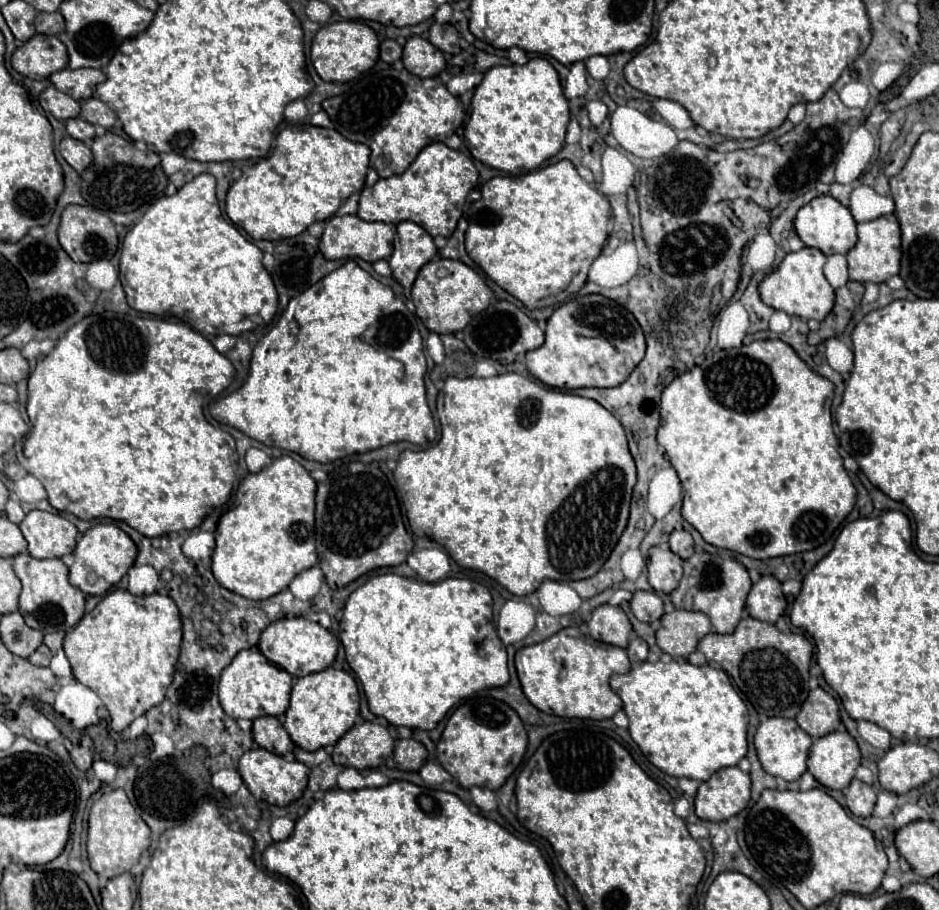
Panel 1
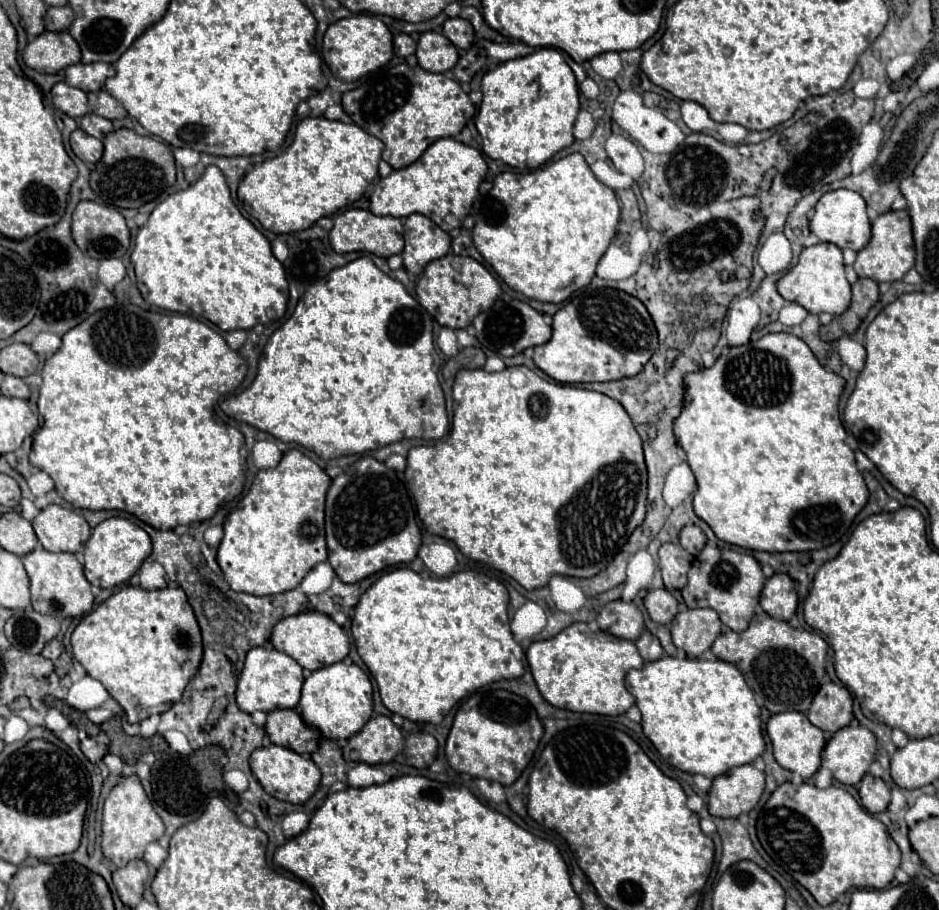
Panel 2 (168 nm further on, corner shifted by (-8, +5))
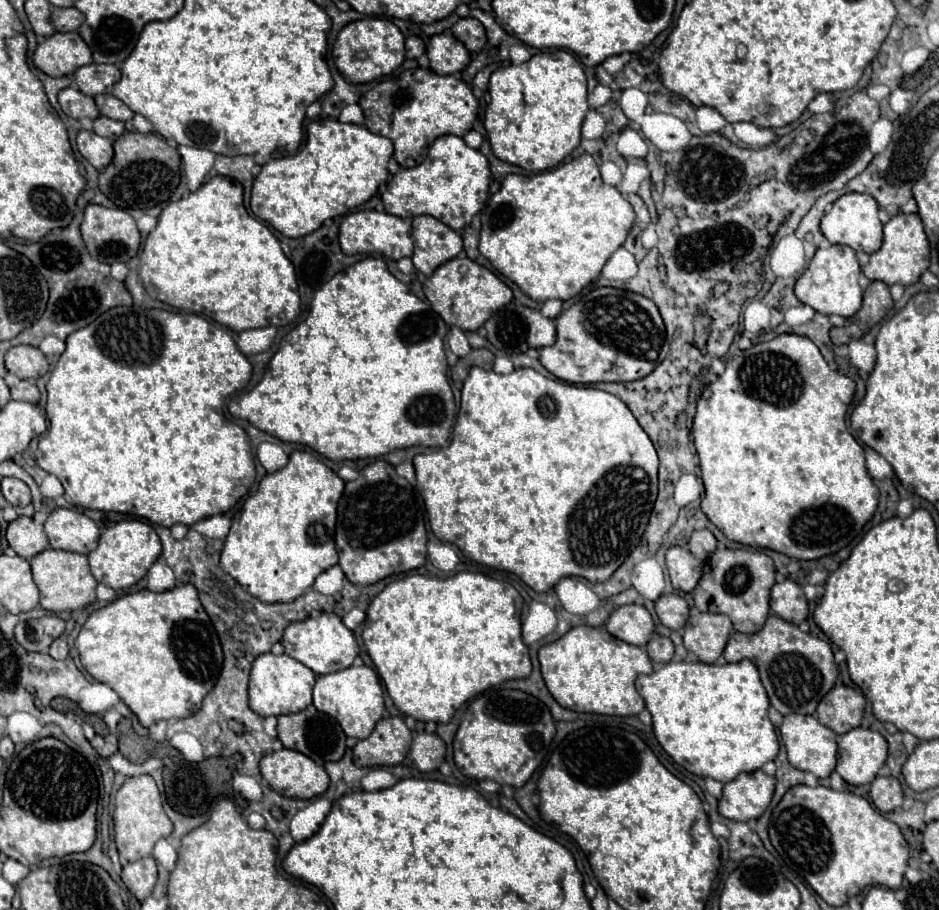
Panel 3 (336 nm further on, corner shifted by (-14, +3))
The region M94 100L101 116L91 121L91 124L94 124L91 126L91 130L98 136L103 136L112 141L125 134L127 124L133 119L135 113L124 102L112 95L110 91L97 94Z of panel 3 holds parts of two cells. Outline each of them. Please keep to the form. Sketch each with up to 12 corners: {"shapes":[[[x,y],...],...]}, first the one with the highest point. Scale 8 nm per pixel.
{"shapes":[[[110,91],[94,100],[101,116],[128,124],[135,113]],[[98,116],[91,121],[91,130],[116,140],[125,134],[127,124]]]}

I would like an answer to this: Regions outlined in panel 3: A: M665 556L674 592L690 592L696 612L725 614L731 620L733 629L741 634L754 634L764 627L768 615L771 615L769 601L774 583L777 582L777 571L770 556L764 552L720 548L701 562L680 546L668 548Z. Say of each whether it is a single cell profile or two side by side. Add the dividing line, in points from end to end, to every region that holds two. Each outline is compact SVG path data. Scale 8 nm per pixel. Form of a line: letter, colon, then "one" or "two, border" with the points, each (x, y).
A: two, border (703, 562), (701, 575), (692, 593)

